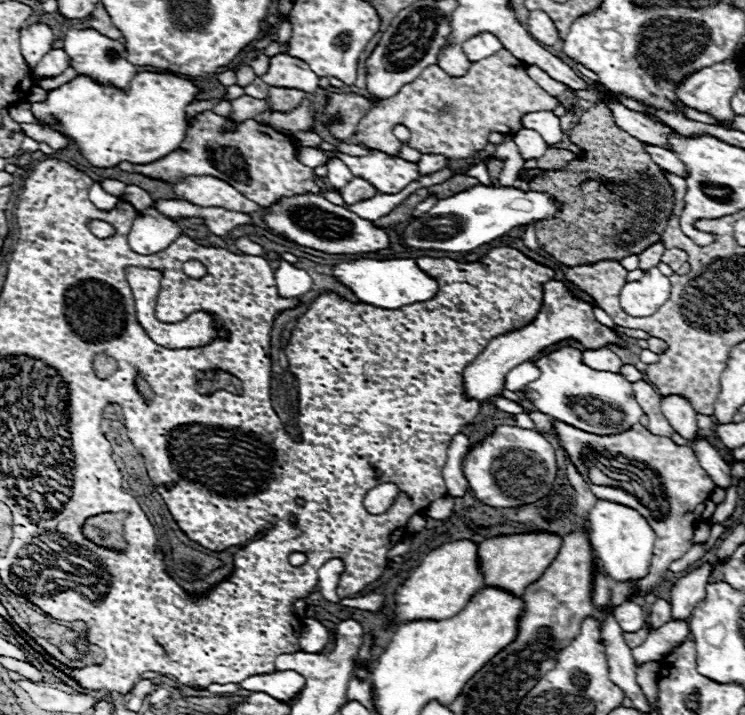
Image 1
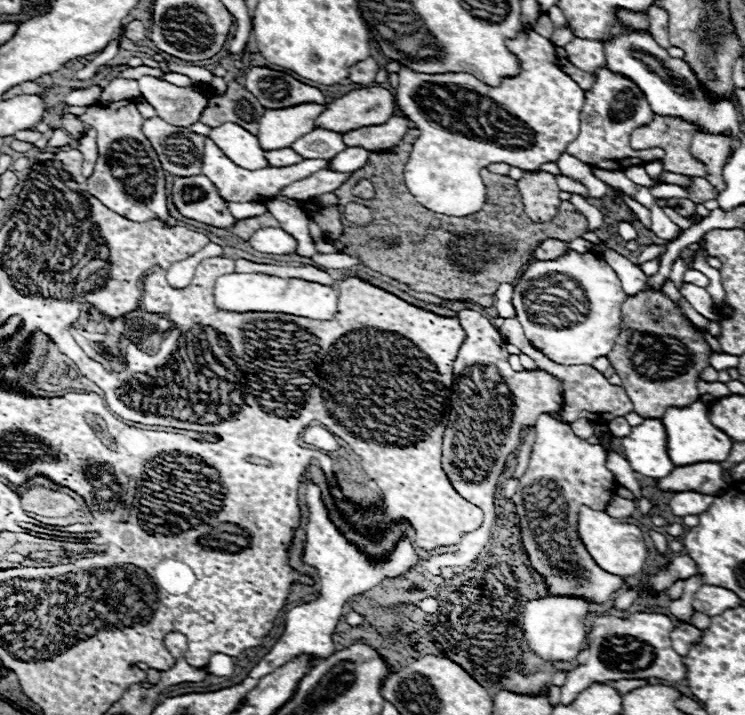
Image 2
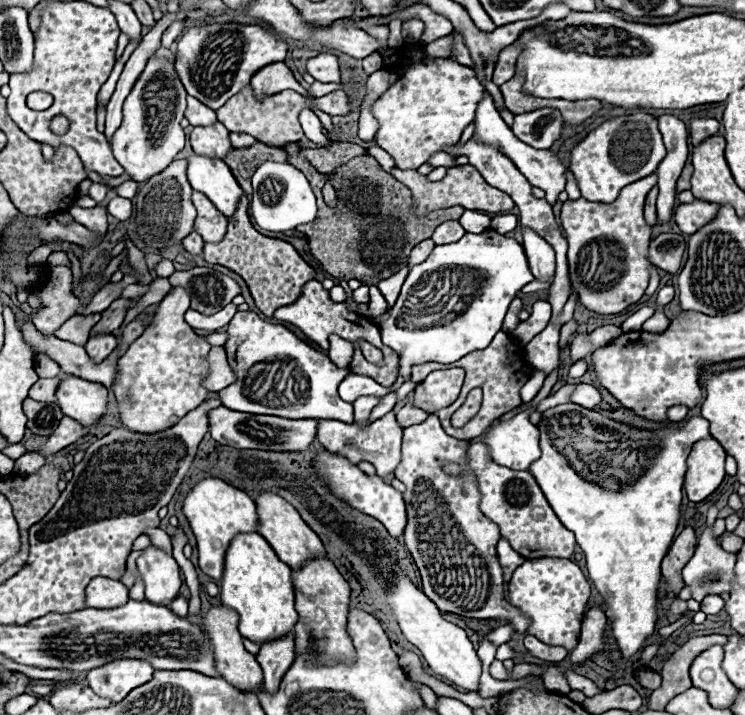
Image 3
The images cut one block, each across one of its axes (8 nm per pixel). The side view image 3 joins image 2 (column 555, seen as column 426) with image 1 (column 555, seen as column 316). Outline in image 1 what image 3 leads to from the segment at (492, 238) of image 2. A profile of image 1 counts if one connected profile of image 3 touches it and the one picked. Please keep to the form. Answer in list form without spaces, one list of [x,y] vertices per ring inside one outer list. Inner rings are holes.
[[[602,102],[582,114],[580,122],[570,130],[570,142],[582,148],[582,156],[572,160],[572,164],[576,164],[574,174],[568,168],[546,170],[544,176],[530,182],[530,190],[548,192],[560,204],[556,218],[540,220],[536,224],[536,238],[540,248],[560,264],[576,266],[592,264],[598,260],[622,260],[624,256],[640,254],[644,248],[658,242],[672,210],[672,188],[660,174],[658,166],[644,152],[642,142],[618,128],[610,116],[610,110]]]

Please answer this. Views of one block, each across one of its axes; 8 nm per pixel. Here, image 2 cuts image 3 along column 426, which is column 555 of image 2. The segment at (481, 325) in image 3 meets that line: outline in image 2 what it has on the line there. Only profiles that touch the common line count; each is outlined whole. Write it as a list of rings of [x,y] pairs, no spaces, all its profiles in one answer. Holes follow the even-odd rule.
[[[568,250],[568,252],[566,252],[566,254],[564,254],[564,256],[558,256],[558,258],[554,258],[554,260],[532,260],[532,262],[530,262],[530,264],[528,264],[528,268],[526,268],[526,270],[524,270],[524,272],[522,272],[522,276],[520,276],[520,278],[518,278],[518,282],[516,282],[516,284],[514,284],[514,298],[512,298],[512,304],[514,304],[514,308],[516,308],[516,318],[518,318],[518,322],[520,322],[520,324],[522,324],[522,328],[524,328],[524,334],[526,334],[526,338],[528,338],[528,340],[530,340],[530,342],[532,342],[532,346],[534,346],[534,348],[536,348],[536,350],[540,350],[540,352],[542,352],[542,354],[546,354],[546,356],[548,356],[548,358],[550,358],[550,360],[554,360],[554,362],[556,362],[556,364],[564,364],[564,366],[580,366],[580,364],[592,364],[592,362],[594,362],[594,360],[596,360],[596,358],[598,358],[598,356],[606,356],[606,354],[608,354],[608,352],[610,352],[610,350],[612,350],[612,346],[614,346],[614,342],[616,342],[616,338],[618,338],[618,334],[620,334],[620,322],[622,322],[622,312],[620,312],[620,308],[622,308],[622,302],[624,302],[624,300],[626,300],[626,294],[622,290],[622,288],[620,288],[620,280],[618,280],[618,276],[616,276],[616,274],[614,274],[614,270],[612,270],[612,268],[610,268],[610,266],[608,266],[608,264],[606,264],[606,262],[604,262],[604,260],[602,260],[602,258],[600,258],[600,256],[596,256],[596,254],[592,254],[592,252],[584,252],[584,254],[580,254],[580,252],[574,252],[574,250]],[[558,290],[564,290],[564,292],[566,292],[566,294],[562,294],[562,296],[560,296],[560,294],[558,294]],[[530,292],[532,292],[532,294],[538,294],[538,296],[526,296],[526,294],[530,294]],[[544,296],[560,296],[560,298],[566,298],[566,300],[568,300],[568,304],[570,304],[570,306],[564,306],[564,304],[556,304],[556,306],[554,306],[554,304],[552,304],[552,306],[550,306],[550,308],[552,308],[552,310],[554,310],[554,312],[552,312],[552,314],[556,314],[556,316],[558,316],[558,318],[560,318],[560,316],[562,316],[562,314],[564,314],[564,316],[566,316],[566,322],[564,322],[564,324],[562,324],[562,326],[566,326],[566,324],[568,324],[568,326],[566,326],[566,328],[558,328],[558,326],[552,326],[552,328],[548,328],[548,326],[546,326],[546,324],[536,324],[536,322],[532,322],[532,320],[530,320],[530,318],[528,318],[528,304],[526,304],[526,300],[528,300],[528,298],[534,298],[534,300],[540,300],[540,298],[544,298]]]

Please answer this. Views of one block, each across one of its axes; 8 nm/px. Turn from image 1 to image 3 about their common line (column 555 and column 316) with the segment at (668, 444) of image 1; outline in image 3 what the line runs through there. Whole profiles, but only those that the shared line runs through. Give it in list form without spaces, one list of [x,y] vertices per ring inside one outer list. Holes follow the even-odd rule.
[[[218,406],[208,412],[210,434],[220,444],[230,444],[234,448],[258,448],[258,450],[278,450],[278,452],[306,452],[316,436],[318,422],[312,418],[304,420],[290,420],[280,416],[260,416],[260,414],[246,414],[228,410]],[[244,444],[244,446],[238,446]]]

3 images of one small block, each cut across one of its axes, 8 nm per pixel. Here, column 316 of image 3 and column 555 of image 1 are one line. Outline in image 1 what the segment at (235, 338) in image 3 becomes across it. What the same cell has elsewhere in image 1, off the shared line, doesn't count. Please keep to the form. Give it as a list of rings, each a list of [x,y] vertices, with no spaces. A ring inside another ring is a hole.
[[[566,346],[556,352],[550,352],[550,354],[538,358],[536,366],[542,370],[542,374],[538,380],[534,380],[526,386],[526,398],[534,404],[536,410],[552,416],[554,420],[576,426],[590,434],[608,436],[608,434],[620,434],[624,430],[630,430],[644,414],[644,410],[640,408],[640,404],[636,402],[636,398],[632,394],[630,382],[616,372],[594,370],[594,368],[582,364],[578,348]],[[578,400],[588,402],[586,404],[588,416],[590,416],[588,420],[580,418],[574,412],[574,404]]]

